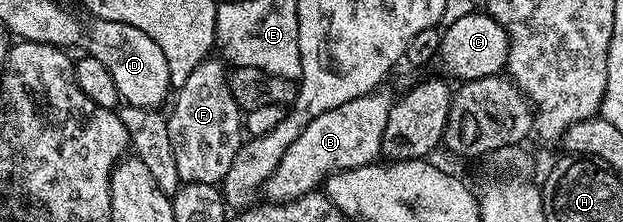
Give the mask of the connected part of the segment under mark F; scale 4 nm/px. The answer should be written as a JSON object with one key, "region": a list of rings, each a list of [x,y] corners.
{"region":[[[206,58],[199,66],[195,66],[195,70],[191,70],[187,82],[183,82],[172,97],[173,109],[167,112],[171,150],[175,150],[175,167],[179,169],[181,181],[187,184],[220,185],[227,170],[231,170],[231,162],[235,162],[235,154],[243,143],[243,113],[231,94],[229,72],[220,59],[213,59]]]}

